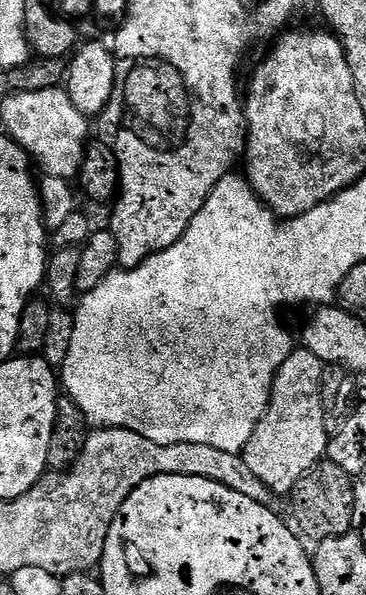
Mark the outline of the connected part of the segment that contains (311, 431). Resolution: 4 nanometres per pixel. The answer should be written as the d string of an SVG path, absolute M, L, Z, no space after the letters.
M303 349L292 350L274 377L266 413L262 421L258 421L242 452L250 473L258 477L258 481L262 481L273 496L291 496L294 485L298 485L298 481L302 481L302 477L313 471L328 454L330 427L320 400L320 382L324 379L325 370L326 364L314 357L314 353Z

